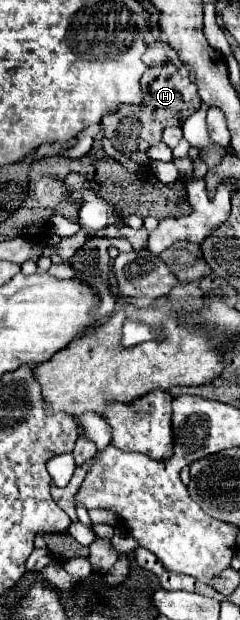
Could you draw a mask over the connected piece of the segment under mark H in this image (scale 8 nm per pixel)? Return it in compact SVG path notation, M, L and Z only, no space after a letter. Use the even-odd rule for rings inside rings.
M165 41L149 43L149 49L143 61L149 65L147 73L141 77L141 87L145 93L143 105L121 105L117 113L105 115L101 119L105 137L111 141L111 145L119 153L125 153L125 155L135 153L141 141L147 141L149 145L157 145L161 141L161 133L165 127L173 127L173 125L179 127L185 115L189 117L201 107L197 87L191 81L187 67L179 59L179 55L169 47L169 43Z

